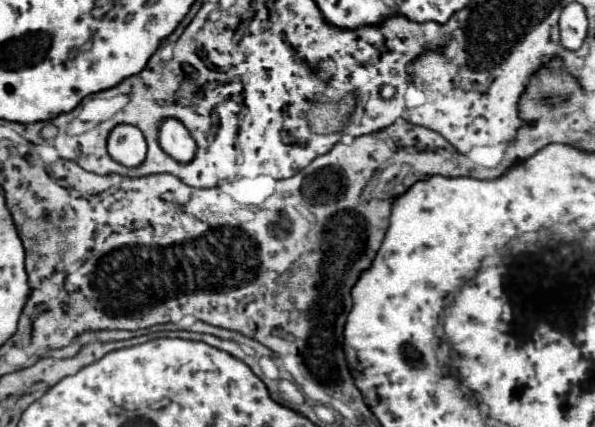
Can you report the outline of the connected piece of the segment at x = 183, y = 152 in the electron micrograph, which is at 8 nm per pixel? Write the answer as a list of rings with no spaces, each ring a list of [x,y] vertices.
[[[168,118],[160,124],[160,146],[180,164],[188,164],[196,156],[196,140],[186,126],[174,118]]]

